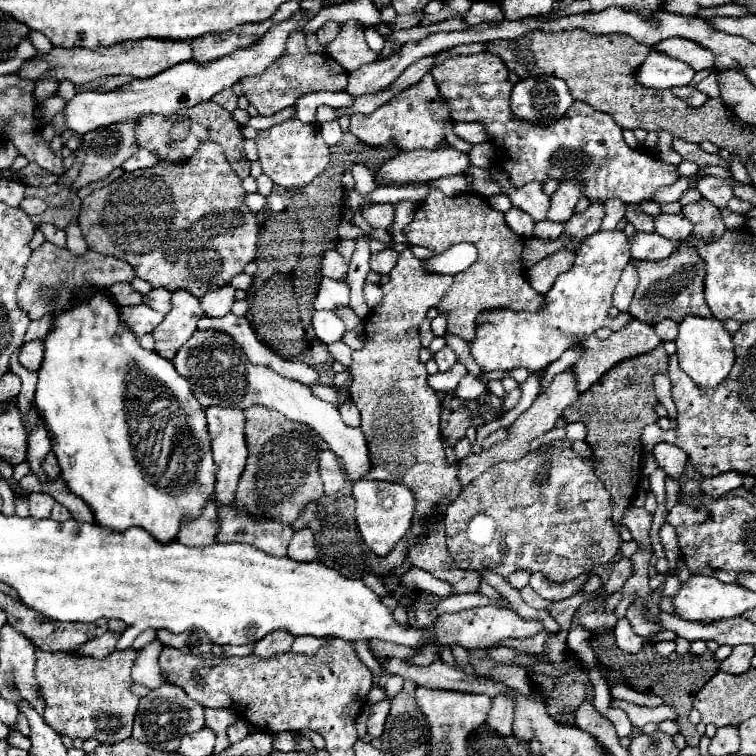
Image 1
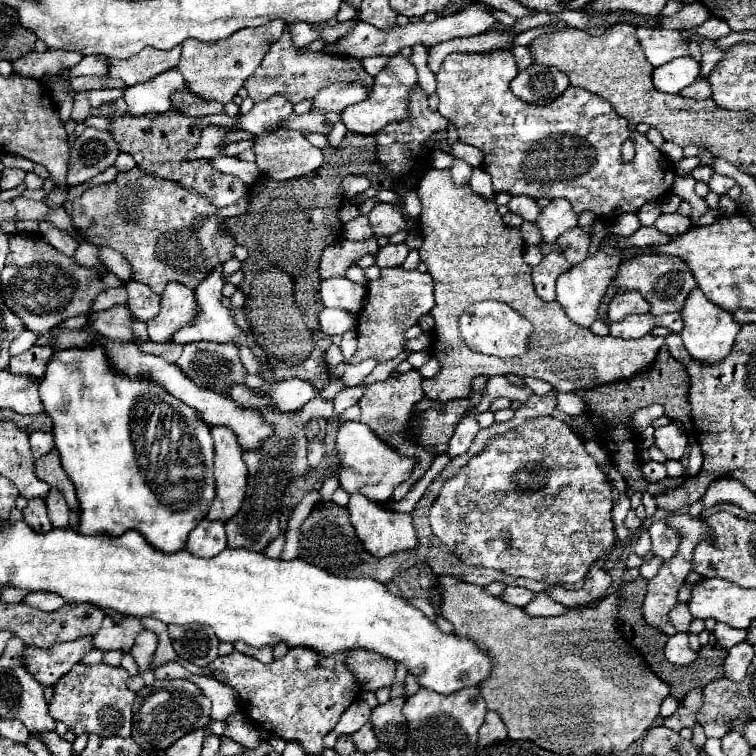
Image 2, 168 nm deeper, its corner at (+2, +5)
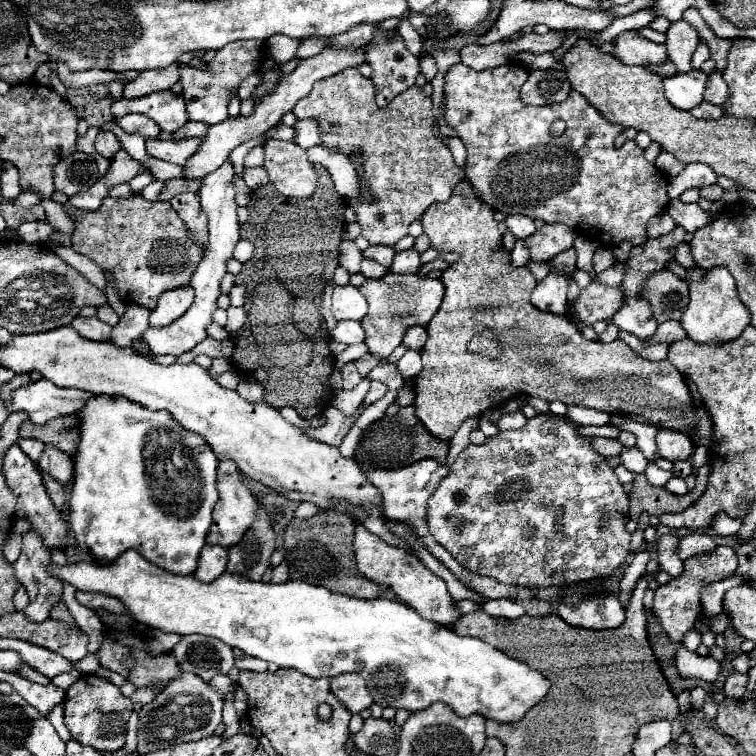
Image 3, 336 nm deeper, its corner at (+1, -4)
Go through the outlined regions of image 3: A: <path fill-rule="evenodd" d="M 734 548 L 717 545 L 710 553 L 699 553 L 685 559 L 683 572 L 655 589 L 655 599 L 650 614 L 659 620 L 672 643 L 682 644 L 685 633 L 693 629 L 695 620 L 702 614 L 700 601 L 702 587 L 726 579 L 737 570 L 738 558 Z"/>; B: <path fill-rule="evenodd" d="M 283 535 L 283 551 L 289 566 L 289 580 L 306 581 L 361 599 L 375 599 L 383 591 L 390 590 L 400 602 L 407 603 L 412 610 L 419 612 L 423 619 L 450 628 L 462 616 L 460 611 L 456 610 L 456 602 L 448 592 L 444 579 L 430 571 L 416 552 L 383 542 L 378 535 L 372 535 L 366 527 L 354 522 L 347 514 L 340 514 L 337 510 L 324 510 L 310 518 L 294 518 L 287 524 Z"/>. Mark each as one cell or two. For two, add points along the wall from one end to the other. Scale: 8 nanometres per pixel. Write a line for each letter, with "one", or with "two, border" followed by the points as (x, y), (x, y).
A: one
B: two, border (354, 522), (351, 544), (356, 569), (366, 578), (379, 585), (384, 585), (388, 589)

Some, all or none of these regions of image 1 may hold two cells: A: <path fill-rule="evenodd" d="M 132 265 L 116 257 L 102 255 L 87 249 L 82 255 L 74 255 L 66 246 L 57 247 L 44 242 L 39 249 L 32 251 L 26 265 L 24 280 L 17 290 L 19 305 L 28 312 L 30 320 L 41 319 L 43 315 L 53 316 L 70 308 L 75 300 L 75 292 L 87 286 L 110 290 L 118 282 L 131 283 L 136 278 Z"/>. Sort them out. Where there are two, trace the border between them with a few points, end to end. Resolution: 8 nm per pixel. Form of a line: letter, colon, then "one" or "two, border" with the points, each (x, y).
A: one

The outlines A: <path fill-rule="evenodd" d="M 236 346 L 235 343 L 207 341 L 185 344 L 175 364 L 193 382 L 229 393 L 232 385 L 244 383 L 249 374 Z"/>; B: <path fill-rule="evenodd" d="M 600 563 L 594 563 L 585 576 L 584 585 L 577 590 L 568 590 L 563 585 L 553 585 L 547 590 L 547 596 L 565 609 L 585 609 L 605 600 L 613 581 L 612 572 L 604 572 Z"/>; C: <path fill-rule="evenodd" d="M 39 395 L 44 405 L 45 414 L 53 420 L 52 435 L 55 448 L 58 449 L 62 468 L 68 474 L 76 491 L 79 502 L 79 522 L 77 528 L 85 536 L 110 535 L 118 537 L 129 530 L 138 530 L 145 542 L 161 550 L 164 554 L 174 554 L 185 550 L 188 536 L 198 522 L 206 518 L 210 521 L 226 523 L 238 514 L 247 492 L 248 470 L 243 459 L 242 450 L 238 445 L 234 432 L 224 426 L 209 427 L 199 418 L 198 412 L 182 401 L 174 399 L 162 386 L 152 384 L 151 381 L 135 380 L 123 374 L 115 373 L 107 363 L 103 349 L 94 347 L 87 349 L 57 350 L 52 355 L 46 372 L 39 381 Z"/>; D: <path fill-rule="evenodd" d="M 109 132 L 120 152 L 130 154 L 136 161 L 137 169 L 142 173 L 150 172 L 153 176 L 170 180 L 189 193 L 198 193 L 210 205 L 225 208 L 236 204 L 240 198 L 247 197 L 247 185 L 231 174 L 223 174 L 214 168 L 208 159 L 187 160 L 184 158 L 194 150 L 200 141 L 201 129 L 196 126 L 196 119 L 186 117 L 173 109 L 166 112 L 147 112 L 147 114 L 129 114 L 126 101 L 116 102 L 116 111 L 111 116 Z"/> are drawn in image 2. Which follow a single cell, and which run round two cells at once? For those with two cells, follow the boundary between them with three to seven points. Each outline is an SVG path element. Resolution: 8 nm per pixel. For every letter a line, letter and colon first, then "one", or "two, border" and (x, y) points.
A: one
B: one
C: two, border (210, 427), (209, 431), (213, 444), (212, 476), (214, 496), (210, 502), (206, 517)
D: one

